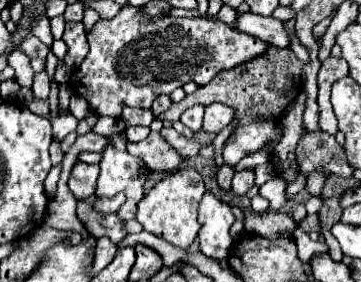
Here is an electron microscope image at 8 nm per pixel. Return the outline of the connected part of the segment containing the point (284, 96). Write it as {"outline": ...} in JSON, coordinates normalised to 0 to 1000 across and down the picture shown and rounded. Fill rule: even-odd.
{"outline":[[[753,174],[742,202],[687,216],[687,230],[659,230],[654,245],[632,245],[604,259],[576,301],[548,309],[543,330],[518,337],[504,358],[482,365],[463,394],[446,401],[435,422],[485,433],[526,372],[582,372],[590,362],[632,365],[654,387],[654,415],[665,443],[676,429],[698,429],[698,415],[781,415],[787,387],[820,351],[837,316],[837,216],[820,209],[809,174]]]}

